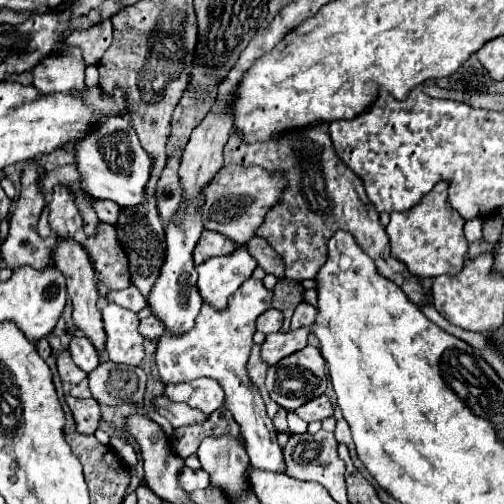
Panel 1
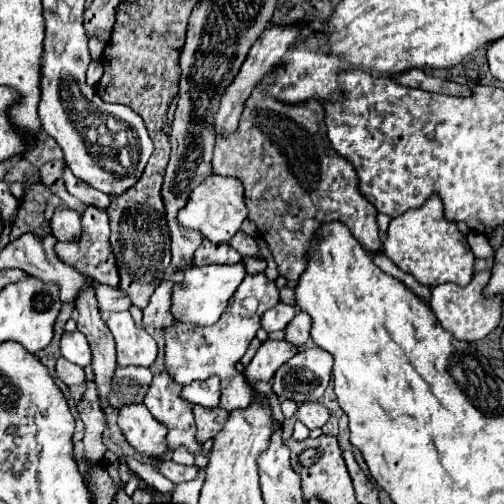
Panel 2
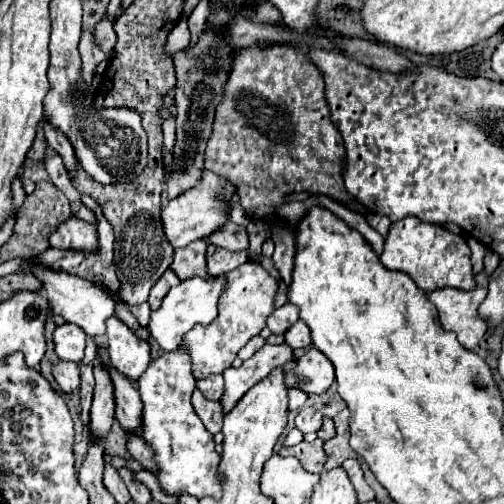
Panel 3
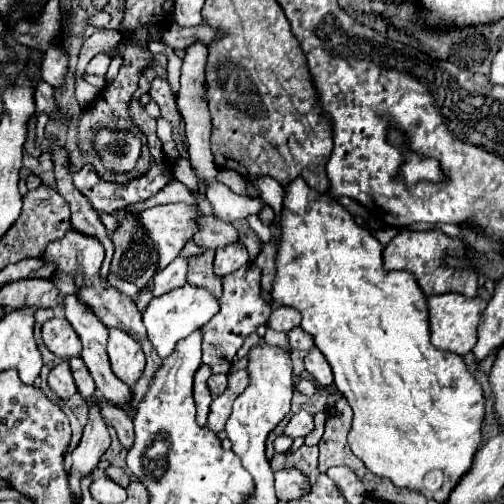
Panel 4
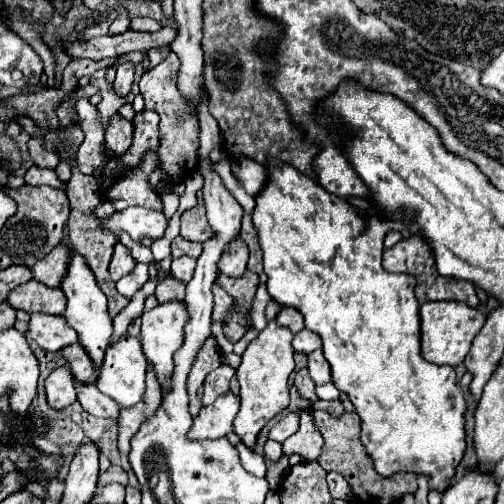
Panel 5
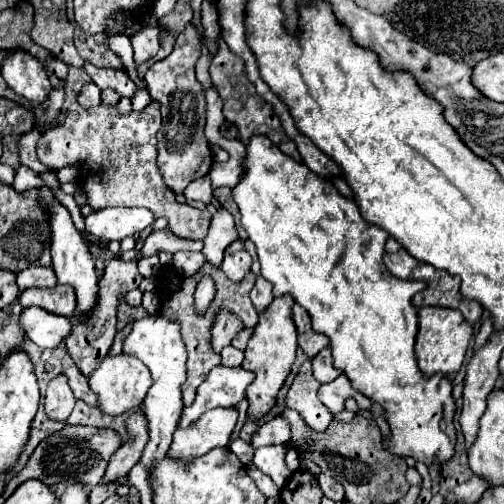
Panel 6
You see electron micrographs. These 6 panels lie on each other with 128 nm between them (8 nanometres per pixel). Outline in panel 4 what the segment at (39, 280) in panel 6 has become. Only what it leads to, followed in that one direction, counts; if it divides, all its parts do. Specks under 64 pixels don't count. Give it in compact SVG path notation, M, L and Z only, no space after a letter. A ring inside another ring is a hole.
M70 230L64 238L54 240L48 244L44 258L52 264L56 264L56 278L52 280L56 284L56 288L62 292L62 296L66 294L78 294L82 302L88 302L88 306L92 306L92 310L96 312L96 316L106 324L106 326L116 326L122 328L124 332L128 332L132 338L136 338L146 354L146 370L142 374L142 378L146 380L146 386L150 382L150 376L154 376L154 372L158 370L156 366L160 366L162 358L156 356L152 344L148 342L148 336L144 332L144 324L142 324L142 314L136 308L134 300L130 296L124 296L118 288L114 288L112 284L108 284L102 276L100 276L100 266L104 260L104 248L98 242L98 238L94 236L86 236L78 230Z

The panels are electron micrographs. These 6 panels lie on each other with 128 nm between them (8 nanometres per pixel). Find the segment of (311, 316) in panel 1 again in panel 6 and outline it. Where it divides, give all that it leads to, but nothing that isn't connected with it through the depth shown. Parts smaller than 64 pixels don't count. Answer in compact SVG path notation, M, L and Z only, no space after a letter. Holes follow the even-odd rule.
M308 330L308 332L304 332L304 334L298 336L298 346L312 358L312 356L316 356L322 348L328 346L328 338L326 338L324 334L316 334L316 332Z

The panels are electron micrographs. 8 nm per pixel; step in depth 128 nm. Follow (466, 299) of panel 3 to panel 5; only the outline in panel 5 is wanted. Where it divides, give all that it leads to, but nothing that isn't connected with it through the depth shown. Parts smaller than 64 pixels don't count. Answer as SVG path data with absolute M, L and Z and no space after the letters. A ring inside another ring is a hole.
M450 300L424 302L420 308L420 318L422 318L422 356L428 362L450 366L458 366L466 358L476 332L486 322L486 316L478 308L470 308L464 302Z

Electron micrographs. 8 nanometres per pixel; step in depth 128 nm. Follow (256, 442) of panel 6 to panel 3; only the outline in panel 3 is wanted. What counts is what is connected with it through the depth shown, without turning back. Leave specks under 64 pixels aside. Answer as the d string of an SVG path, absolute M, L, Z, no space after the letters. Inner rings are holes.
M302 408L296 416L296 428L300 428L304 434L306 432L318 432L322 428L322 418L324 414L316 408Z

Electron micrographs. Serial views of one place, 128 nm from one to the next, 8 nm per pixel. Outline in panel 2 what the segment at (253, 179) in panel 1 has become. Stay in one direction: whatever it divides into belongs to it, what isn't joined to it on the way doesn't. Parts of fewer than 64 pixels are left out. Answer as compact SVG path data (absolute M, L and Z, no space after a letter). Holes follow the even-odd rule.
M212 174L208 176L190 196L188 204L180 210L178 220L182 226L194 228L204 234L210 242L228 242L240 228L248 216L248 208L244 204L244 186L238 178L226 178Z

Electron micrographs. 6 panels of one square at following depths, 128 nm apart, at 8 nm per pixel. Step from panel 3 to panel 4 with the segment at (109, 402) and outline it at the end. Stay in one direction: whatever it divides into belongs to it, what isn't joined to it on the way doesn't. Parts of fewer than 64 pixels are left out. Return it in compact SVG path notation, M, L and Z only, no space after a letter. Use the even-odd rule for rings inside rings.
M88 404L88 408L90 408L88 422L84 426L80 444L72 452L72 470L70 470L70 472L80 472L82 476L94 472L100 456L110 446L110 432L104 418L100 416L100 408L96 408L96 404Z

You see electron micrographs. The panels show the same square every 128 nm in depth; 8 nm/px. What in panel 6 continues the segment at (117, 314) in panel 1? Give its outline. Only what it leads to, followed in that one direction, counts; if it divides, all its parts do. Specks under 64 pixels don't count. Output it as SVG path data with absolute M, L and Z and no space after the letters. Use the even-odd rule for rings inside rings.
M122 352L116 356L106 356L100 362L100 366L92 372L88 384L100 398L100 410L110 416L118 416L118 414L124 414L124 412L130 412L130 410L142 406L152 380L150 380L148 368L138 358Z

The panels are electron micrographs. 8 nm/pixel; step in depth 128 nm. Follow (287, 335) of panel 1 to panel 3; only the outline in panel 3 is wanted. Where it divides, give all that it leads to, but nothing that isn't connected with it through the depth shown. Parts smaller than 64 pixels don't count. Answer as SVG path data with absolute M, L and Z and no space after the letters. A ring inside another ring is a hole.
M264 344L252 358L242 362L240 368L228 368L222 376L226 380L226 392L220 400L224 412L230 412L232 406L260 380L264 380L272 370L282 368L294 358L294 350L288 344L270 346Z

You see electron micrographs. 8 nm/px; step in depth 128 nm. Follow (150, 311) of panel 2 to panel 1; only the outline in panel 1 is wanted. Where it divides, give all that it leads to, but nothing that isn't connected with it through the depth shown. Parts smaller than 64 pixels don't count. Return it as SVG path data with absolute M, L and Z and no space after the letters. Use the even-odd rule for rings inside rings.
M150 316L146 320L140 320L138 332L148 338L148 340L158 340L164 334L164 326L160 326L160 322L156 320L156 316Z

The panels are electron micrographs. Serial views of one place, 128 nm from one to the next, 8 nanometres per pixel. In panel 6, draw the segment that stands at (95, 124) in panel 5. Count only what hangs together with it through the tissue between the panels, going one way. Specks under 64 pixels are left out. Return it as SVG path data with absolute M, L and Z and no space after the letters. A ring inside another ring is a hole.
M86 82L82 92L78 94L78 104L88 112L98 108L100 106L100 88L94 82Z

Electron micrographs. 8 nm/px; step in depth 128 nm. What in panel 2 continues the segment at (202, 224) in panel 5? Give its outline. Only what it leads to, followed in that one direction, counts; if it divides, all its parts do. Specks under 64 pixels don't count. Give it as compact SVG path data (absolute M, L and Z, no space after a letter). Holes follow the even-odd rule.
M238 232L228 244L230 244L234 250L238 250L238 252L242 254L242 258L246 258L246 256L262 258L262 254L260 254L260 246L258 246L256 238L252 238L252 236L244 234L244 232Z

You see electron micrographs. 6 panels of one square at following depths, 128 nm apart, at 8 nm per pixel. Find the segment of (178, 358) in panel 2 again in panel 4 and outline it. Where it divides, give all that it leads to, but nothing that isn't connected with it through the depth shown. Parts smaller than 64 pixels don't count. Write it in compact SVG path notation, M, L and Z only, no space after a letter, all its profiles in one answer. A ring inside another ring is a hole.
M248 262L240 266L236 272L222 278L222 298L220 298L220 312L202 326L202 364L212 370L212 374L228 372L232 368L236 352L242 348L244 338L252 332L256 332L258 326L266 324L272 308L264 302L260 292L260 268L254 262ZM228 362L228 364L218 364Z

